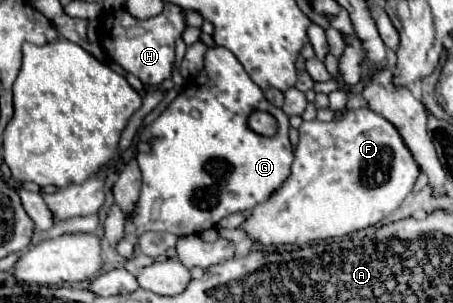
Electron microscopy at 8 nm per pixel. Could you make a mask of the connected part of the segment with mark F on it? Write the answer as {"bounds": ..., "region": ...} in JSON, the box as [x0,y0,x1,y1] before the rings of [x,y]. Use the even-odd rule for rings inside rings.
{"bounds":[241,107,421,247],"region":[[[369,107],[347,109],[329,123],[319,119],[303,121],[299,127],[299,143],[293,153],[295,161],[289,179],[267,201],[255,205],[251,215],[241,223],[241,229],[247,233],[247,237],[265,247],[302,247],[319,239],[343,237],[353,231],[377,225],[383,217],[393,213],[413,191],[413,183],[421,173],[397,129]]]}

